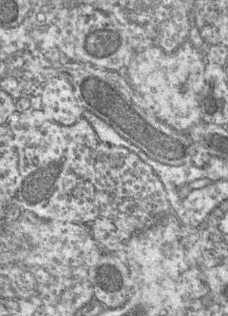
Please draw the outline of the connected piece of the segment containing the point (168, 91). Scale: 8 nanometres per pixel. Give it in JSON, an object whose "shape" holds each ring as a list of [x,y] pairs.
{"shape":[[[188,40],[174,52],[149,46],[137,52],[125,70],[131,86],[152,109],[156,118],[179,131],[186,131],[201,121],[200,93],[203,88],[204,51],[196,49]]]}

